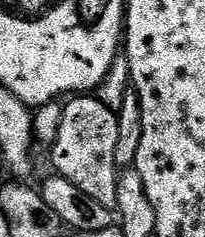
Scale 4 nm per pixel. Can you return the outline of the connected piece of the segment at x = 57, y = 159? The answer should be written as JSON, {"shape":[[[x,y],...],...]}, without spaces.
{"shape":[[[78,94],[65,101],[60,118],[60,134],[56,134],[56,142],[52,145],[53,171],[72,182],[72,186],[84,190],[84,194],[96,198],[100,206],[114,210],[118,206],[116,186],[120,175],[116,166],[118,113],[96,97],[94,94]]]}

